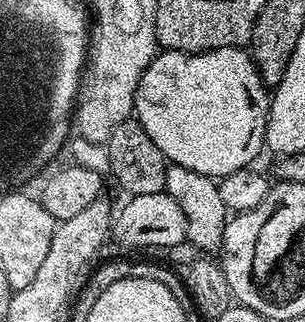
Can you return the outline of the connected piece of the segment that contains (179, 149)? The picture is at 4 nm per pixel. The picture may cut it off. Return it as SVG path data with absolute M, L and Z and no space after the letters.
M222 48L216 52L196 52L194 54L163 50L156 55L155 61L147 67L141 82L137 86L133 116L134 119L138 120L139 125L143 127L145 134L149 134L149 138L153 138L157 150L161 150L161 154L167 157L171 164L180 164L189 170L197 170L197 174L205 174L212 178L222 178L256 163L254 160L258 158L259 151L264 151L265 148L267 115L270 109L271 96L269 95L268 85L264 84L262 76L259 75L259 70L255 66L255 61L251 59L243 48Z

